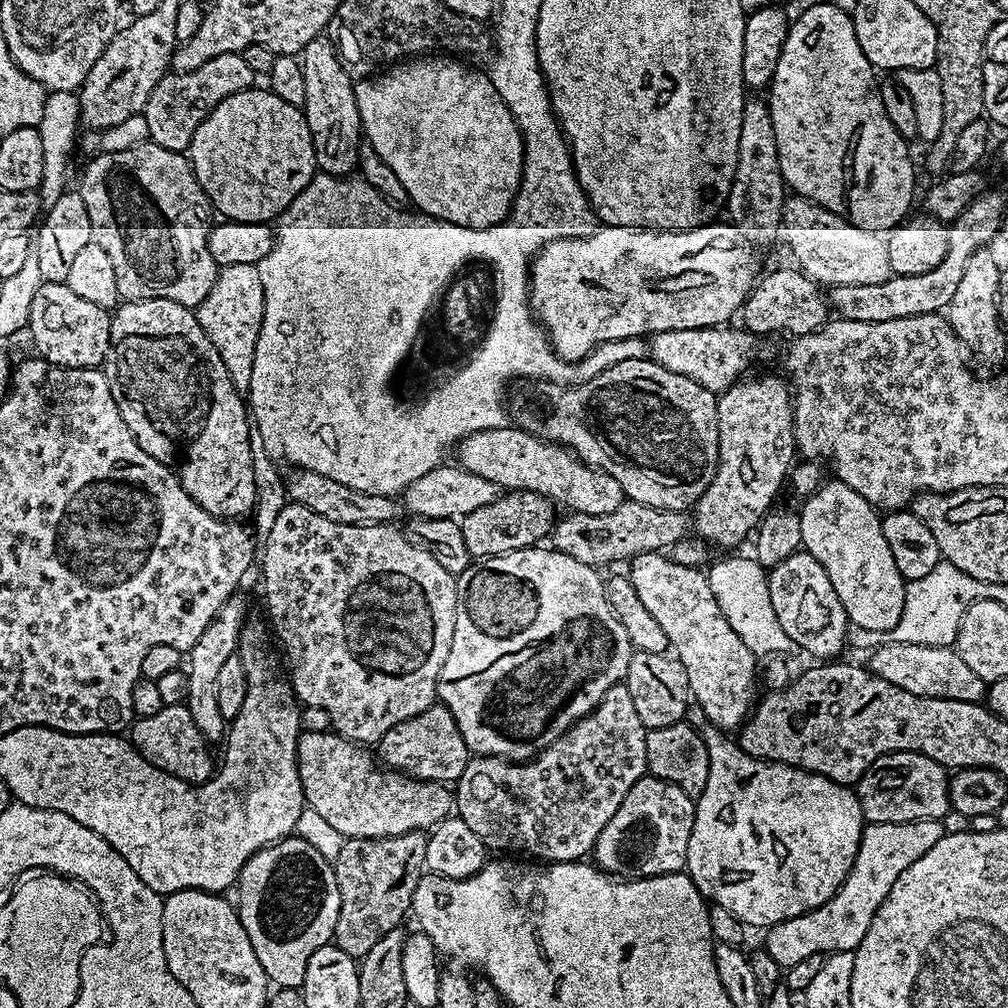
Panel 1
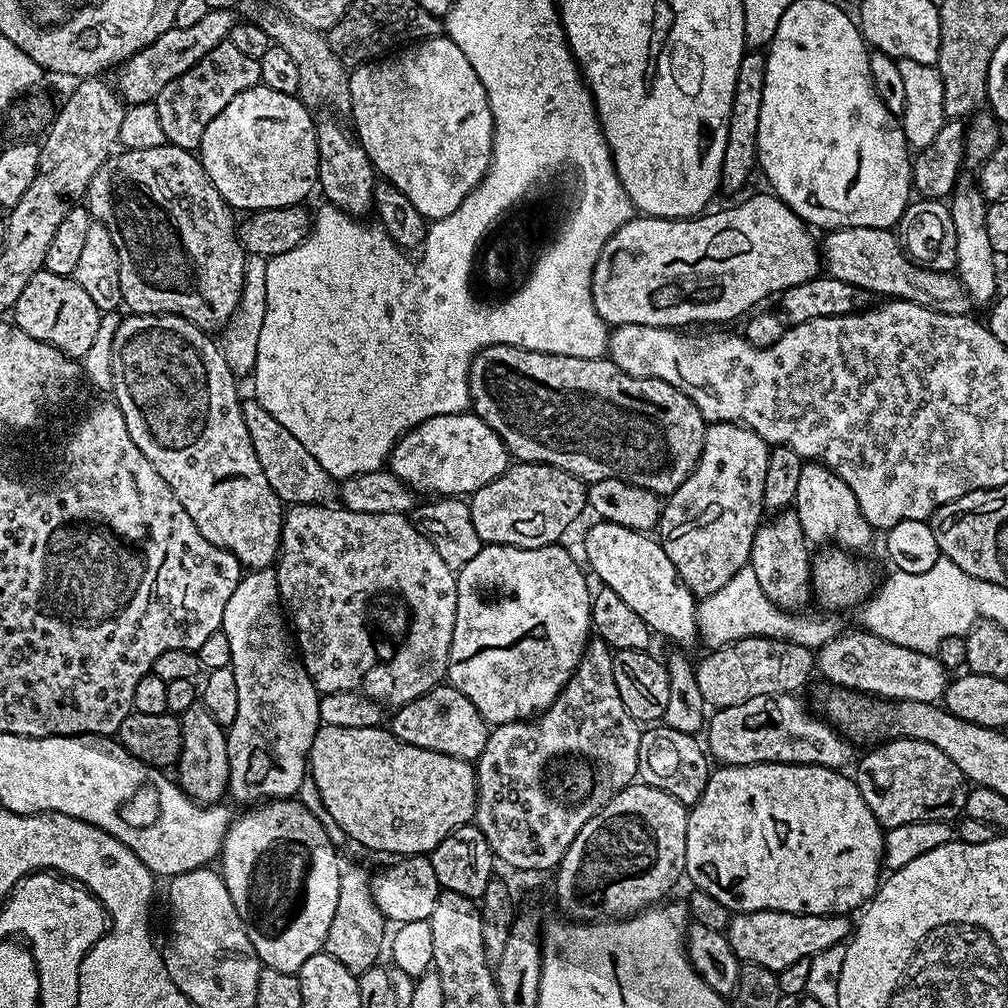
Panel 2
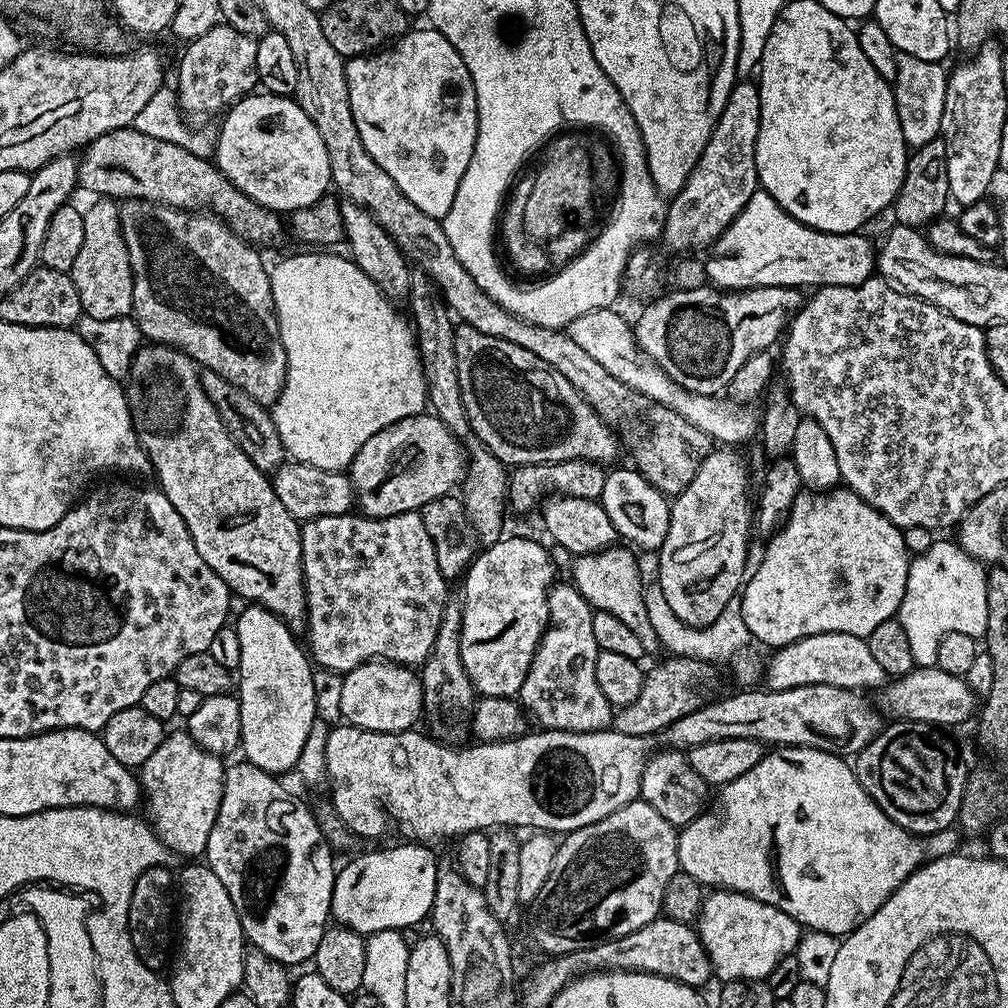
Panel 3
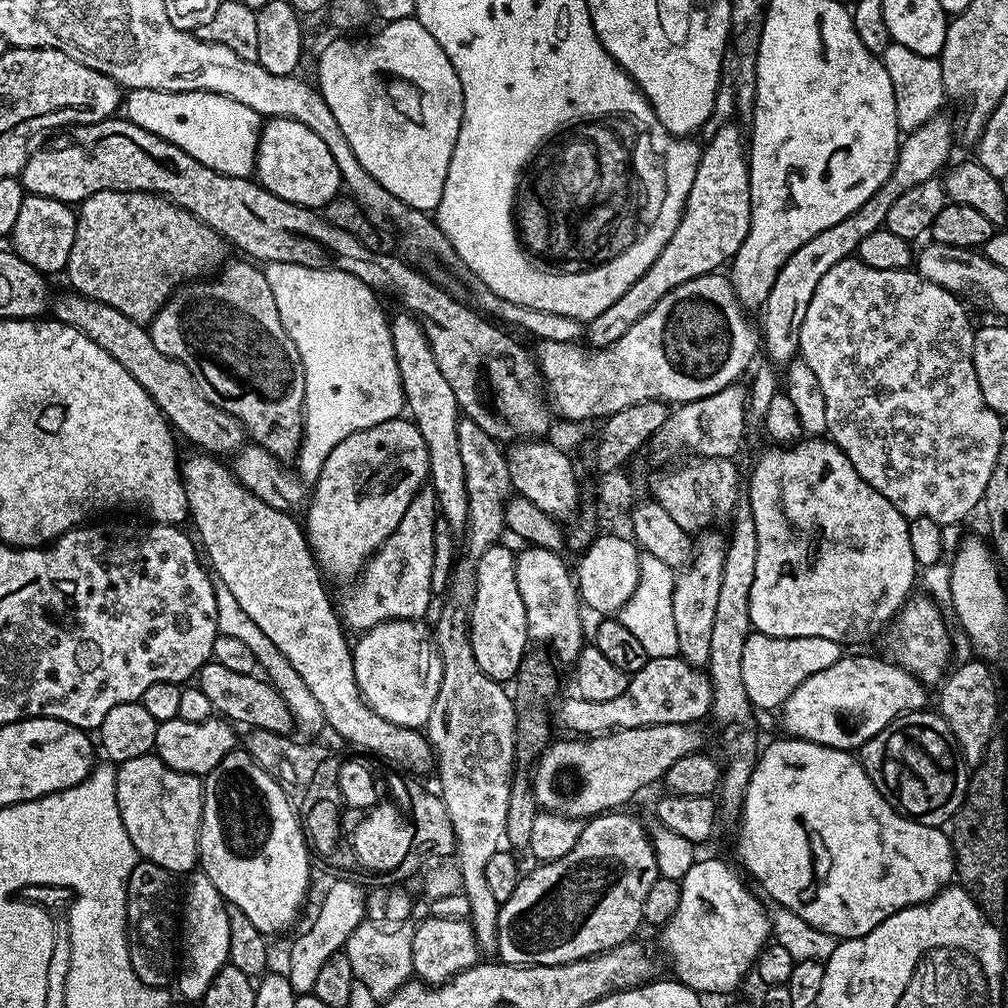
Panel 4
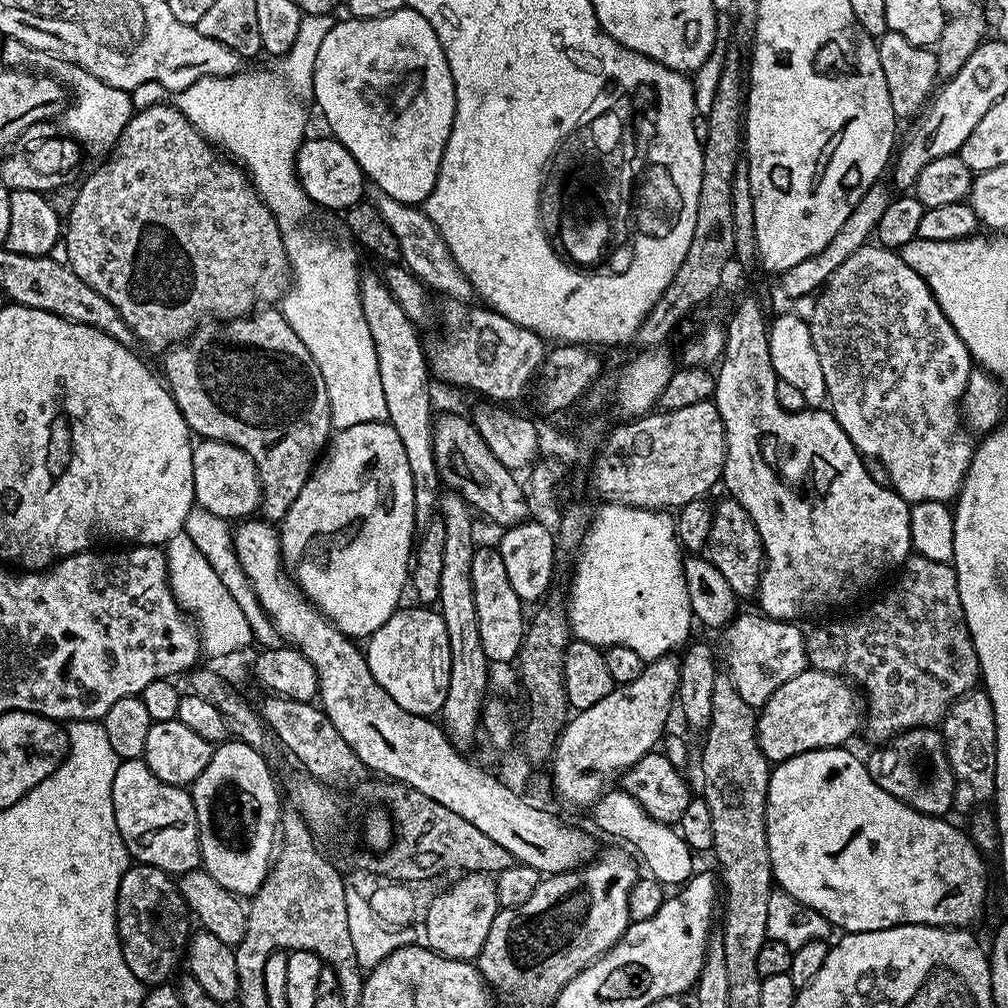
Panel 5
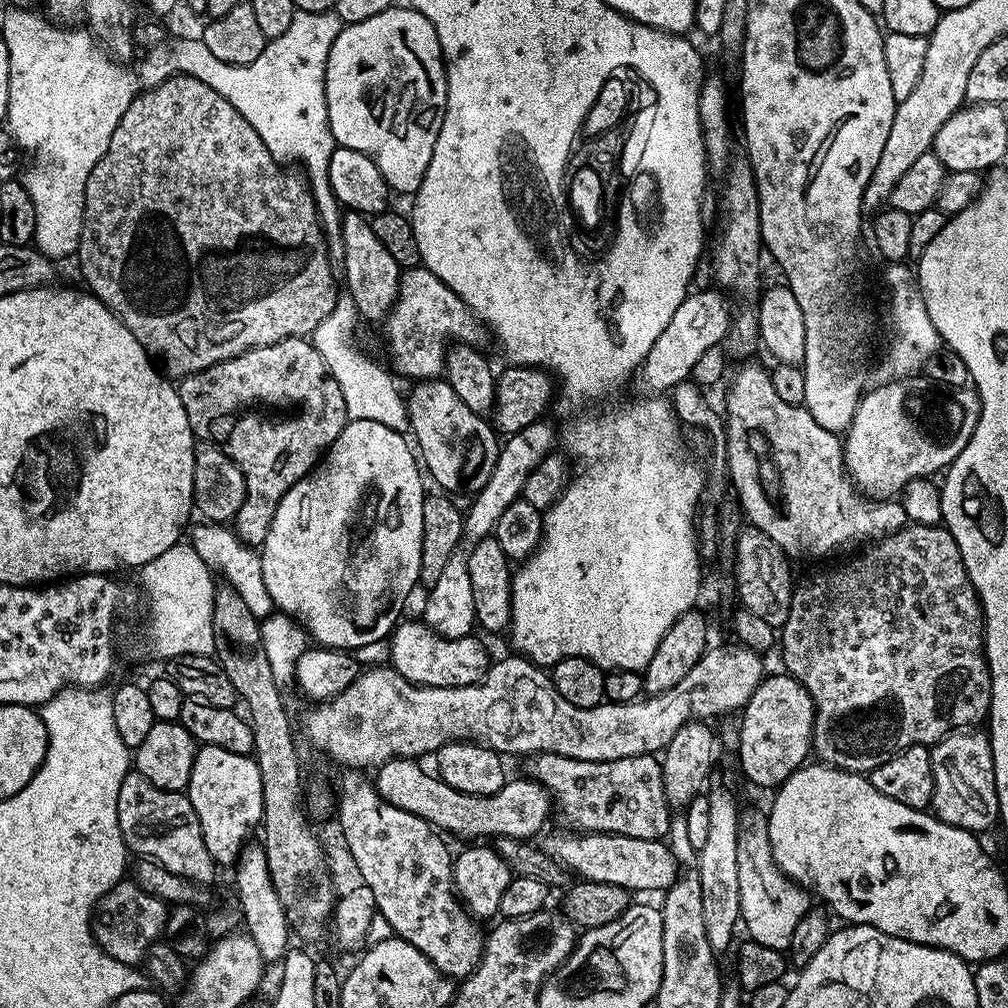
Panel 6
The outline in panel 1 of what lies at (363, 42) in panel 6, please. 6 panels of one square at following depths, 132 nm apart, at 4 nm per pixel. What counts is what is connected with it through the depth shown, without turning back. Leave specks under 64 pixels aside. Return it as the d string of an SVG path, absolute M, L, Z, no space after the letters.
M428 54L423 58L408 58L403 62L397 62L391 66L385 67L379 74L373 74L367 78L360 78L355 81L356 101L358 102L358 114L360 115L360 126L363 135L366 137L366 143L374 146L394 170L398 182L406 186L406 194L411 203L416 203L421 208L425 217L433 220L445 220L454 226L466 226L467 228L492 228L495 224L509 219L512 211L512 203L516 201L516 194L520 191L520 179L524 173L524 139L518 130L518 122L514 114L502 102L498 90L494 90L494 82L488 77L487 71L475 72L472 68L467 68L464 64L459 64L459 59L449 58L444 54Z

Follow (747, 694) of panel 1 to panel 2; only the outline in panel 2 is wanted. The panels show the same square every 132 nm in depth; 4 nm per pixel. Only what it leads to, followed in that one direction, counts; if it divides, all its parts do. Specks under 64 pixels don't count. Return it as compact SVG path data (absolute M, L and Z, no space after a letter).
M600 520L584 536L584 556L590 572L592 567L591 575L596 575L603 587L614 590L657 637L669 636L676 646L697 639L697 597L684 585L678 570L674 570L674 562L666 558L666 550L655 535Z

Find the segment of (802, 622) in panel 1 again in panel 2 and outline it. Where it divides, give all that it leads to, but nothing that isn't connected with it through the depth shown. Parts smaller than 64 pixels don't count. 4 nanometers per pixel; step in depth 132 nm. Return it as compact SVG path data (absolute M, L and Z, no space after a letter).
M794 510L777 512L765 519L754 534L754 542L750 550L748 564L758 577L762 590L766 590L766 598L785 612L799 613L813 599L812 590L812 556L810 541L804 536L802 522L798 522L798 514Z

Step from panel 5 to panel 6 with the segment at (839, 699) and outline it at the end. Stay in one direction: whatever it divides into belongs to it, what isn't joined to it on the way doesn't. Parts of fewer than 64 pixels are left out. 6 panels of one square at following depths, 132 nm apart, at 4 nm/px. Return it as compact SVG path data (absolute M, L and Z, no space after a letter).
M765 675L744 705L744 717L738 720L740 766L750 783L769 790L785 784L809 759L807 756L812 752L812 727L816 717L816 707L807 690L793 676L779 675Z

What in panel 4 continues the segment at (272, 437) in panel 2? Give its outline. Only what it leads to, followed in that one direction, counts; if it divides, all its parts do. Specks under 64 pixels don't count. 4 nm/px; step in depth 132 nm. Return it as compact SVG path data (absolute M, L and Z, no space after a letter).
M65 292L65 296L60 296L57 300L55 297L55 319L82 330L82 334L98 342L98 346L106 350L146 390L160 408L160 413L181 437L184 435L190 443L200 447L197 449L208 454L235 454L245 447L246 433L238 418L226 414L222 406L214 406L214 402L210 402L210 398L202 394L194 374L190 374L190 370L186 370L182 362L162 354L162 350L154 346L152 333L145 325L126 318L126 314L114 310L114 306L106 306L97 300L87 300L79 292Z

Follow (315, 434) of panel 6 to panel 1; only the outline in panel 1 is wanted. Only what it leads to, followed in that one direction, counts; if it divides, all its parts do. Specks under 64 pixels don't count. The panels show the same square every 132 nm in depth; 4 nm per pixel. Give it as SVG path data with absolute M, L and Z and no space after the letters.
M151 142L139 144L130 150L100 152L89 162L88 169L85 170L84 177L81 178L80 185L78 185L78 191L82 202L86 202L86 214L90 214L90 230L92 231L93 241L98 246L102 246L102 250L106 250L110 262L114 265L114 279L118 281L118 294L121 301L166 298L170 302L178 302L183 308L195 310L203 299L210 294L218 271L218 265L214 262L214 258L208 249L208 229L210 227L208 212L210 213L210 205L207 194L202 190L202 186L194 174L192 161L188 159L185 153L166 150L162 146Z

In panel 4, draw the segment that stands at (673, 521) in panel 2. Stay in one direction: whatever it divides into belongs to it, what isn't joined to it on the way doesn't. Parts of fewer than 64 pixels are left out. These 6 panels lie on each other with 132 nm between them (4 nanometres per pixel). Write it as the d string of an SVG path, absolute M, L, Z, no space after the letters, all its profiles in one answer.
M704 530L695 537L692 563L675 577L672 584L672 613L674 634L678 634L678 655L697 669L703 669L710 658L710 637L714 614L717 612L718 592L722 585L726 536L722 532Z

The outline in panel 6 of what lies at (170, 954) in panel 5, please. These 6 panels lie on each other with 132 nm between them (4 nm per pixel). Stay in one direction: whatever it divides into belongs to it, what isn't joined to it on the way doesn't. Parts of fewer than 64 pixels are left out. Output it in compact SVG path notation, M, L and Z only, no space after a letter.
M125 878L113 886L96 905L92 935L100 950L110 954L111 960L122 962L126 966L140 966L147 958L150 946L165 935L169 911L169 905L165 901L154 898L154 894L146 894L146 890L142 890L135 879Z

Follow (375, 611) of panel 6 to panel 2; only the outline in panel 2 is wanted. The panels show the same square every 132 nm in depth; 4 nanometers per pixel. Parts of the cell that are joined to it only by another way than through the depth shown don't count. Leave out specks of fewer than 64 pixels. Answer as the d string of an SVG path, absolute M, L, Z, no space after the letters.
M471 410L422 422L400 437L390 457L390 470L413 493L433 492L436 498L467 497L502 475L509 465L510 453L502 438Z

